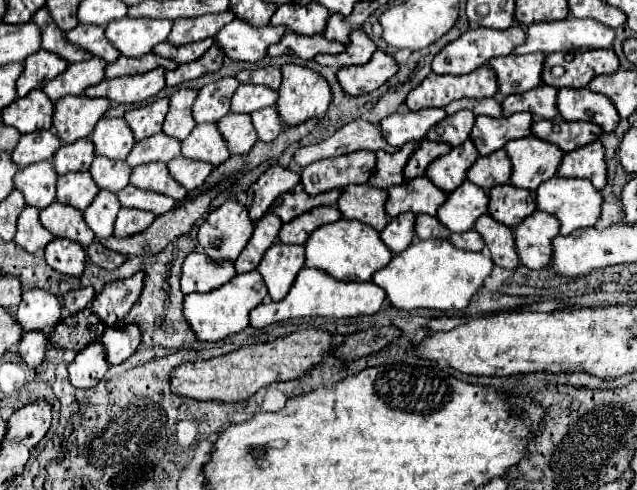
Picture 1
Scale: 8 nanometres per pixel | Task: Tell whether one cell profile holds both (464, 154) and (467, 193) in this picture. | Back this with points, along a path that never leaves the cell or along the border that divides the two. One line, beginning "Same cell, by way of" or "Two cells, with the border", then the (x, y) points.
Two cells, with the border (447, 195), (454, 192), (456, 188), (459, 188), (467, 179)

